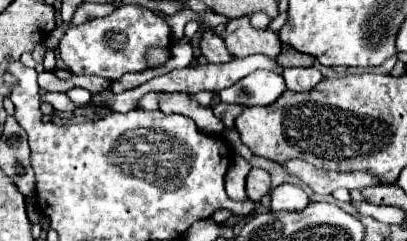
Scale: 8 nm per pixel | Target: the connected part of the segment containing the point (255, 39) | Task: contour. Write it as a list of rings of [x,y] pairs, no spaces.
[[[236,17],[230,19],[224,31],[226,47],[234,57],[248,57],[254,53],[268,55],[272,59],[280,53],[280,35],[272,29],[256,29],[250,23],[250,17]]]

